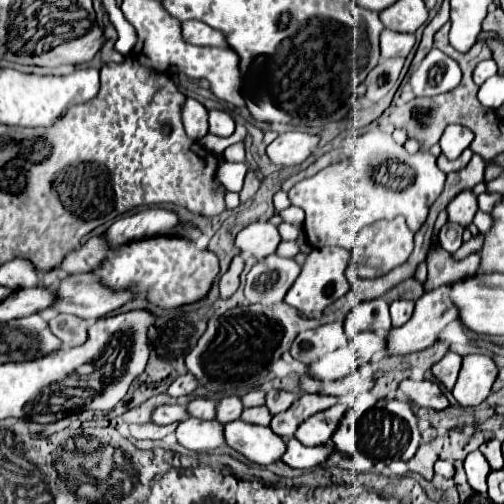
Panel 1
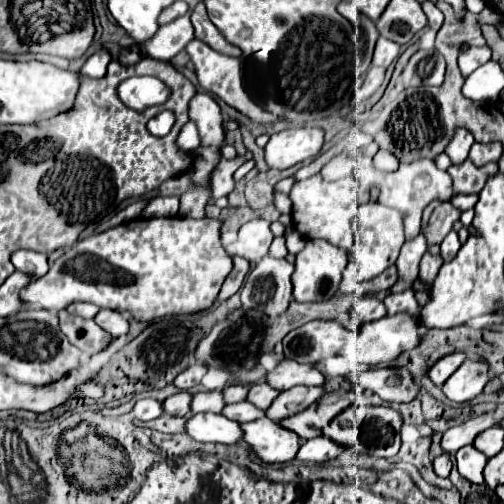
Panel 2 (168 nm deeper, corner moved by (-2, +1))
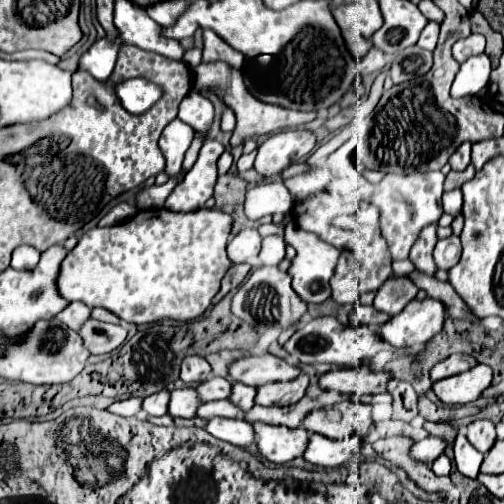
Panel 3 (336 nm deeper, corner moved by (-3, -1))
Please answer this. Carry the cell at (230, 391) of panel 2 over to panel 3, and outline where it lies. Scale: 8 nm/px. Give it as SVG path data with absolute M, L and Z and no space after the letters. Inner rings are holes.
M211 377L199 387L199 397L201 401L217 401L217 399L227 399L231 393L231 383L223 377Z

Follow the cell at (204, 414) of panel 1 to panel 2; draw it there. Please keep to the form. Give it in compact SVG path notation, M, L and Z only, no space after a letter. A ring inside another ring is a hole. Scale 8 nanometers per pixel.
M180 391L174 393L170 397L166 397L162 401L162 409L168 415L176 415L176 417L190 417L190 393L188 391Z

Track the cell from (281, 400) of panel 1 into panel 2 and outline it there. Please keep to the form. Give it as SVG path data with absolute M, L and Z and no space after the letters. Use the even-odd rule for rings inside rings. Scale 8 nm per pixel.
M256 383L256 385L250 385L250 387L248 387L248 397L246 397L246 399L248 399L252 405L256 405L258 409L266 411L266 409L270 407L270 403L276 399L276 395L278 395L278 391L272 389L270 385L266 385L266 383Z

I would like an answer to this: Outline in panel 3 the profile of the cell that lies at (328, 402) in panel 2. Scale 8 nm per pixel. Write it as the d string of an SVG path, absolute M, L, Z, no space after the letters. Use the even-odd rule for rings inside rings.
M303 397L299 403L295 403L291 407L261 407L261 405L255 405L245 415L245 419L251 421L251 423L263 421L267 425L285 425L289 429L299 429L299 427L303 427L303 419L319 407L321 405L317 403L317 399Z

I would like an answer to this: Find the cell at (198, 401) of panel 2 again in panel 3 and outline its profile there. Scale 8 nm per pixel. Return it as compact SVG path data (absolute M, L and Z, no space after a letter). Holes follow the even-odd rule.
M191 387L187 389L175 389L171 391L171 401L169 401L169 415L173 417L195 417L197 409L201 405L199 393Z

